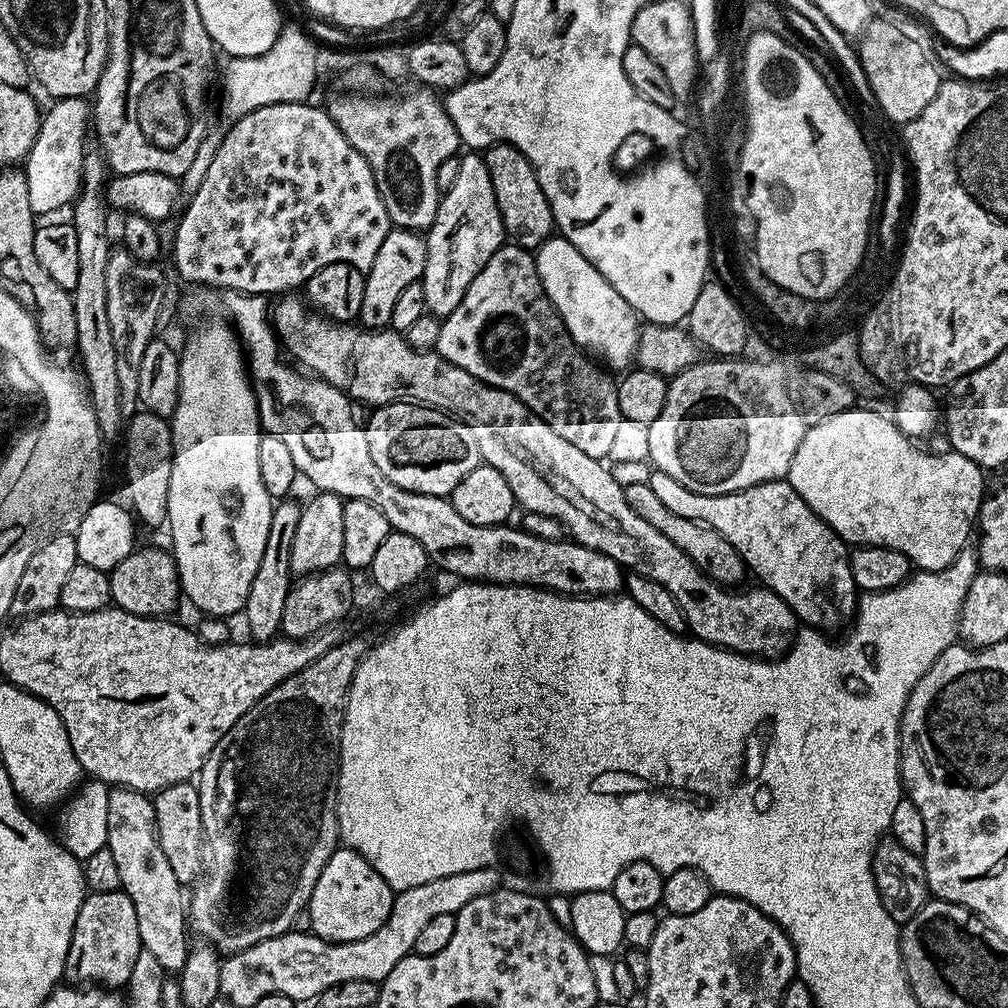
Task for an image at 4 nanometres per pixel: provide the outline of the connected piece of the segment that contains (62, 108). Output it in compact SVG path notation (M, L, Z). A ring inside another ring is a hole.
M62 96L59 97L52 105L49 106L48 112L43 113L40 121L40 129L38 130L38 138L34 138L34 146L30 150L26 163L23 165L23 172L26 174L26 186L30 186L30 206L32 207L33 213L41 214L40 212L56 212L59 208L67 209L69 205L75 201L76 197L80 194L80 178L82 176L82 158L86 151L86 145L89 136L90 140L90 104L87 99L83 96Z

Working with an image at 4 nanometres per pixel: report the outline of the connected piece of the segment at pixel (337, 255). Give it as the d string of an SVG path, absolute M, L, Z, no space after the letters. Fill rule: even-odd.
M312 102L262 106L234 122L222 138L202 186L185 204L172 240L177 274L188 286L229 288L249 296L291 293L307 284L322 266L334 262L346 262L366 274L390 231L370 162L346 142L346 134L334 126L327 110L315 108Z

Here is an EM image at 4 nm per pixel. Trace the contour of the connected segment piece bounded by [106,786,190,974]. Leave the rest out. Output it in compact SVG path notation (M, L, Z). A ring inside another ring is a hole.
M129 788L108 789L106 802L106 834L110 854L114 854L114 863L118 866L118 878L123 892L128 895L130 902L134 902L134 914L138 914L138 934L143 951L154 954L158 966L164 968L165 973L179 974L184 968L188 957L190 939L190 924L186 919L186 892L174 878L174 869L170 862L166 862L166 854L162 854L162 846L156 837L156 811L152 805L153 797L146 792L135 792Z

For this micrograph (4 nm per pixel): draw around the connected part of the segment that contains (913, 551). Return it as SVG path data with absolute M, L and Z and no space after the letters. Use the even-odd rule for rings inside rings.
M857 406L850 410L840 411L838 414L823 417L815 421L814 426L809 425L804 432L803 440L799 443L798 450L795 451L794 459L790 464L787 474L787 482L792 489L803 498L808 506L816 514L826 521L831 528L836 531L836 535L849 546L864 546L876 544L879 548L893 548L900 552L921 572L941 572L946 566L950 566L958 558L960 552L969 547L970 537L974 532L974 525L980 515L980 504L986 495L984 488L985 469L979 468L970 458L962 454L945 450L945 452L923 452L919 448L919 443L914 442L913 437L907 436L900 427L897 426L895 419L883 416L880 412L871 412L868 408Z

